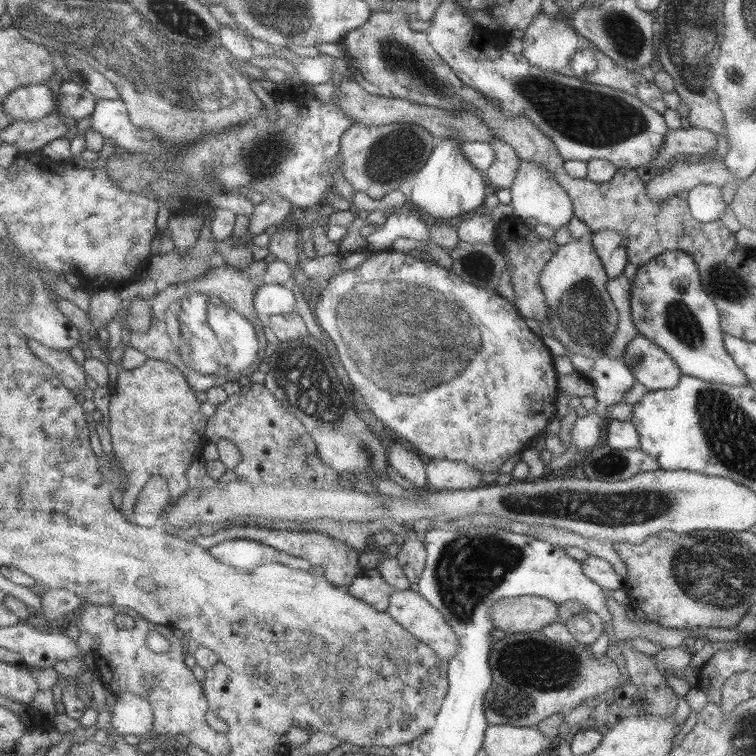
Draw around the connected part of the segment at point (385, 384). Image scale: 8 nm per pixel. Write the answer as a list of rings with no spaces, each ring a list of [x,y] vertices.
[[[393,250],[371,251],[369,256],[365,256],[365,260],[353,271],[343,270],[343,272],[339,271],[337,274],[333,274],[326,288],[321,290],[311,302],[311,307],[318,326],[327,332],[336,348],[336,352],[339,352],[339,360],[341,360],[347,376],[351,380],[351,386],[357,388],[357,392],[363,398],[367,408],[383,425],[391,431],[395,431],[396,439],[403,441],[407,446],[418,451],[419,454],[424,454],[433,459],[461,461],[481,473],[493,472],[507,458],[525,449],[525,444],[531,442],[536,435],[544,434],[550,419],[555,415],[557,377],[553,369],[552,354],[543,345],[541,337],[535,335],[525,325],[525,321],[523,321],[523,317],[519,314],[515,305],[509,304],[498,293],[488,292],[488,290],[478,288],[473,284],[469,284],[469,282],[464,282],[459,278],[459,275],[438,266],[430,259],[424,259],[424,257],[416,259],[411,257],[409,253]]]

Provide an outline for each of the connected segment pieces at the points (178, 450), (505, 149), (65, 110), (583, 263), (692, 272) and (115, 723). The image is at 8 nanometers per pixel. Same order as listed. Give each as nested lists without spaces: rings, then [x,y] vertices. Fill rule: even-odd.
[[[146,359],[137,368],[118,370],[108,401],[108,427],[114,456],[128,480],[119,508],[126,521],[132,522],[133,503],[151,476],[159,476],[167,482],[170,504],[177,502],[191,487],[185,471],[207,443],[204,440],[207,417],[199,410],[200,403],[193,391],[179,369],[161,360]]]
[[[496,138],[488,144],[495,152],[495,159],[483,174],[485,181],[495,189],[509,189],[515,181],[521,161],[513,148],[509,147],[501,139]]]
[[[71,81],[61,83],[56,97],[55,112],[77,121],[89,116],[96,102],[96,98],[91,92]]]
[[[589,238],[561,245],[539,272],[539,287],[547,304],[547,322],[553,338],[566,350],[587,358],[603,356],[603,347],[615,335],[618,312],[606,290],[609,278]]]
[[[679,249],[662,252],[636,268],[630,286],[629,313],[637,332],[663,349],[682,375],[717,384],[748,386],[748,378],[723,346],[719,311],[703,291],[690,254]]]
[[[123,692],[117,695],[110,723],[116,734],[150,737],[152,730],[152,709],[147,700]]]

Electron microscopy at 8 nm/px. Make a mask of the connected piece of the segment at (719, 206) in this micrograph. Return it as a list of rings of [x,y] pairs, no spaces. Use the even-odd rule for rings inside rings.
[[[698,185],[690,189],[686,204],[690,216],[701,223],[717,221],[727,208],[720,188],[714,185]]]

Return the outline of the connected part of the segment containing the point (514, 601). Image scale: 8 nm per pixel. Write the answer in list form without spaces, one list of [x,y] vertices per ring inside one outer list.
[[[523,595],[495,600],[489,608],[495,629],[507,632],[535,632],[558,618],[558,604],[541,596]]]

